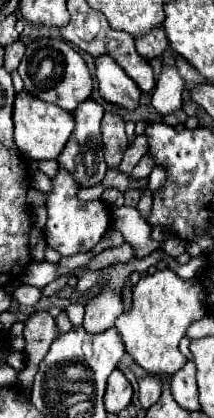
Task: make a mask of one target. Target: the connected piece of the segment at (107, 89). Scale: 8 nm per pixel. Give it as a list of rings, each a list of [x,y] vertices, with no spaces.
[[[102,55],[96,59],[96,77],[98,77],[98,91],[104,101],[124,107],[126,111],[134,111],[140,105],[140,89],[138,85],[116,65],[114,59]]]

